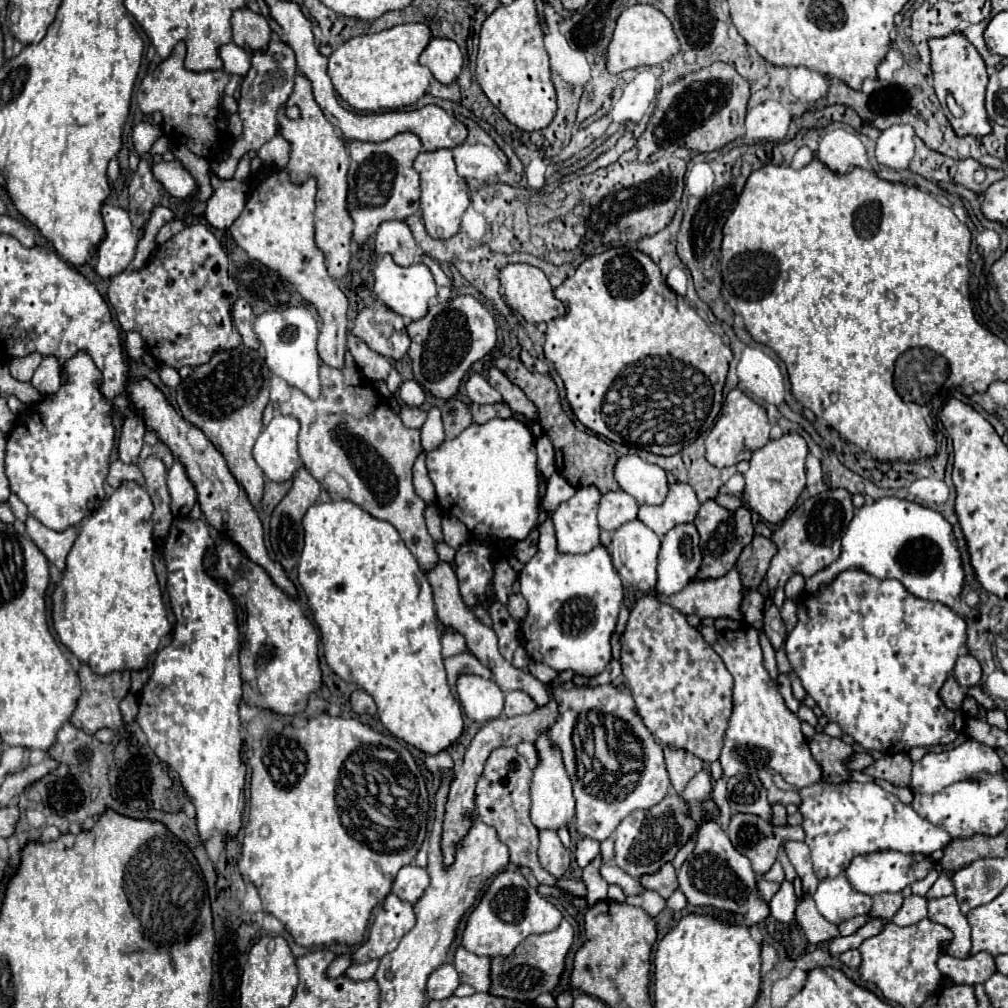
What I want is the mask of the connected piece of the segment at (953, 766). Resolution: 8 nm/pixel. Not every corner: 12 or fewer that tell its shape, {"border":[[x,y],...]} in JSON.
{"border":[[976,740],[930,752],[912,770],[914,794],[936,794],[1004,766]]}

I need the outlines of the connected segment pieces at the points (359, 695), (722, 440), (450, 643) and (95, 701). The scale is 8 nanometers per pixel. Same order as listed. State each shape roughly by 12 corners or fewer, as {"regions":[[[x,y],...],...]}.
{"regions":[[[364,690],[352,692],[358,714],[376,714],[374,700]],[[742,390],[706,438],[716,468],[750,460],[768,442],[764,406]],[[458,632],[442,634],[442,656],[466,652]],[[82,664],[70,722],[86,734],[122,728],[130,672],[98,676]]]}

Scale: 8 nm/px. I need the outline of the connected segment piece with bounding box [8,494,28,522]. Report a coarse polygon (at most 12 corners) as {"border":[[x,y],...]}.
{"border":[[10,496],[8,504],[12,508],[12,514],[26,522],[28,510],[18,500],[18,496]]}

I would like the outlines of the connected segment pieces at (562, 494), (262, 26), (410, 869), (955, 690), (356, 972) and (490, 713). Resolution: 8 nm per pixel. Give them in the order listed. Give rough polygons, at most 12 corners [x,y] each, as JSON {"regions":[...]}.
{"regions":[[[558,476],[548,478],[544,510],[554,508],[574,496],[574,488]],[[246,8],[232,14],[234,42],[248,54],[266,50],[268,20]],[[404,866],[392,892],[416,904],[430,884],[428,872]],[[950,676],[940,696],[946,708],[958,710],[966,690]],[[378,960],[352,964],[346,976],[352,980],[368,980],[378,968]],[[460,676],[464,714],[488,722],[502,714],[504,692],[488,678]]]}

